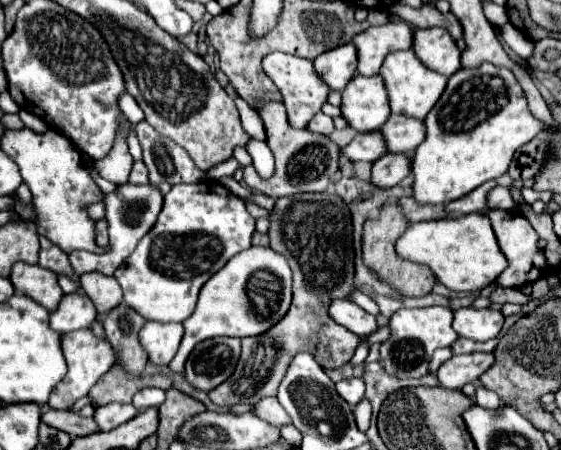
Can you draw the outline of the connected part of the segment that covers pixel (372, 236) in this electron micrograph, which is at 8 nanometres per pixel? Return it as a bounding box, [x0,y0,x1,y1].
[362,203,436,297]

